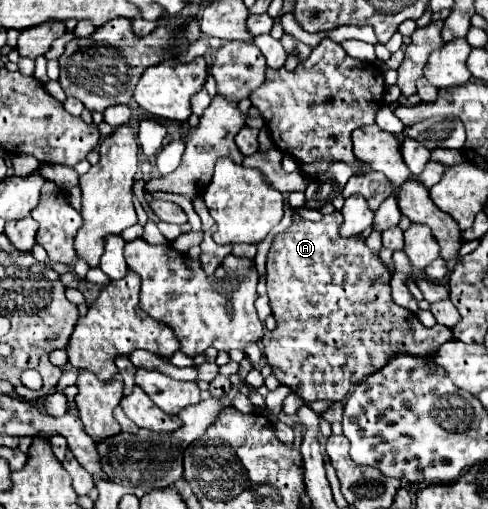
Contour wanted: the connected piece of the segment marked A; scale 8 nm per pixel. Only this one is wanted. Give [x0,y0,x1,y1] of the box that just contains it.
[262,212,452,402]

